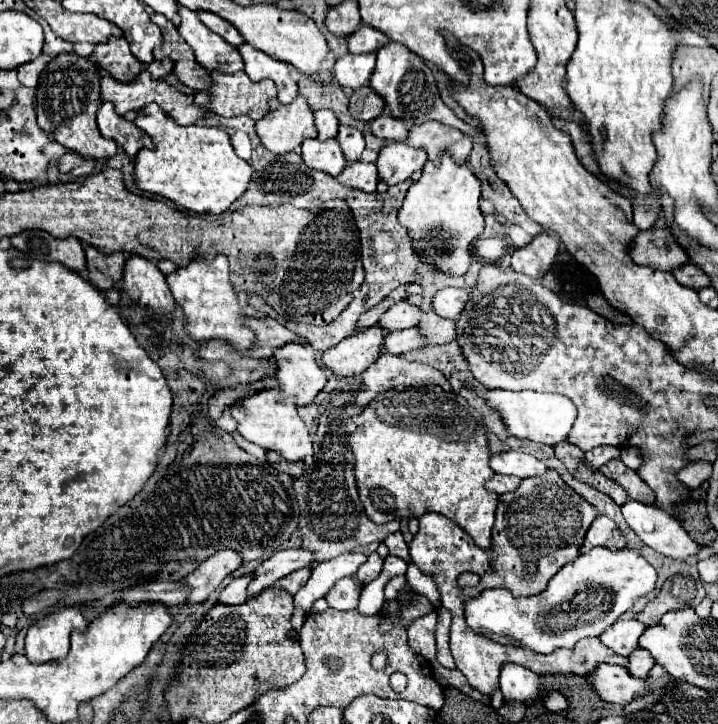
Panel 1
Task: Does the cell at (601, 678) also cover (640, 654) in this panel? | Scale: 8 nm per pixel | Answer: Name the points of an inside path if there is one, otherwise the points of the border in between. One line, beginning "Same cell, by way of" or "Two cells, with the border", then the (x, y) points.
Two cells, with the border (627, 667), (627, 669), (630, 671), (630, 674), (633, 674), (634, 676), (636, 676), (636, 678), (647, 679)

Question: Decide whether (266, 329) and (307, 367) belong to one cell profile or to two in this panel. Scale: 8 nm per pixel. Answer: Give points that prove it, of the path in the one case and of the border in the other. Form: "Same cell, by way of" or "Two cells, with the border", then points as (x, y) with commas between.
Two cells, with the border (274, 357), (275, 351), (278, 350), (278, 348), (282, 348), (282, 346), (285, 346), (286, 344), (292, 342), (301, 344), (305, 347), (310, 346)

